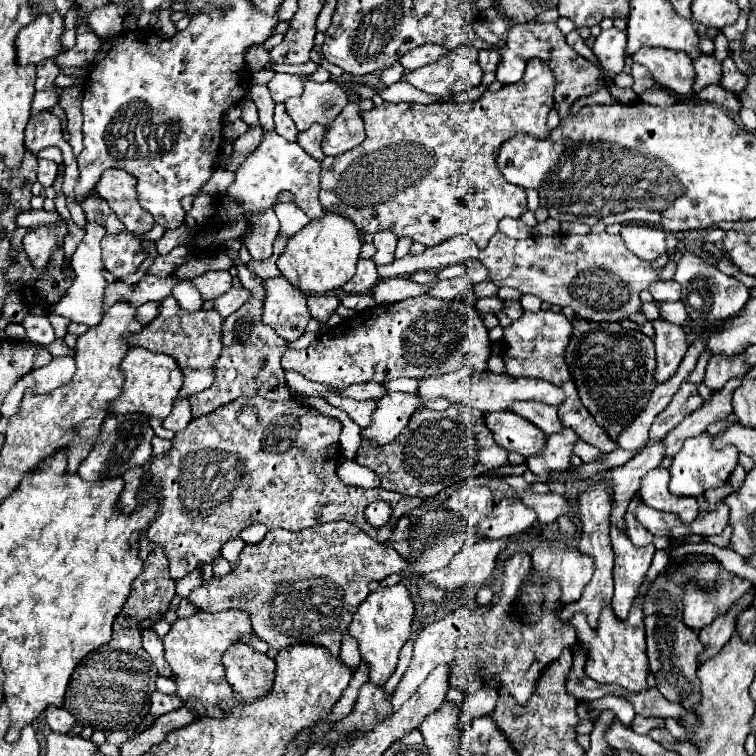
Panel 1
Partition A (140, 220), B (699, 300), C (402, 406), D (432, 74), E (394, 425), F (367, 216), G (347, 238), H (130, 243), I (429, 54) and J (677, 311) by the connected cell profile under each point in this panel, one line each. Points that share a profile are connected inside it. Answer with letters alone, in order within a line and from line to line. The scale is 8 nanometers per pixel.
A
B
C E
D
F
G
H
I
J

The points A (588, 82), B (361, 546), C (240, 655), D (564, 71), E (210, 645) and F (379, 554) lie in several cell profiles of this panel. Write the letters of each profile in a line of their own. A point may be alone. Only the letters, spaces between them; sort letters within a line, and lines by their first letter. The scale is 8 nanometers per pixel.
A D
B F
C
E

